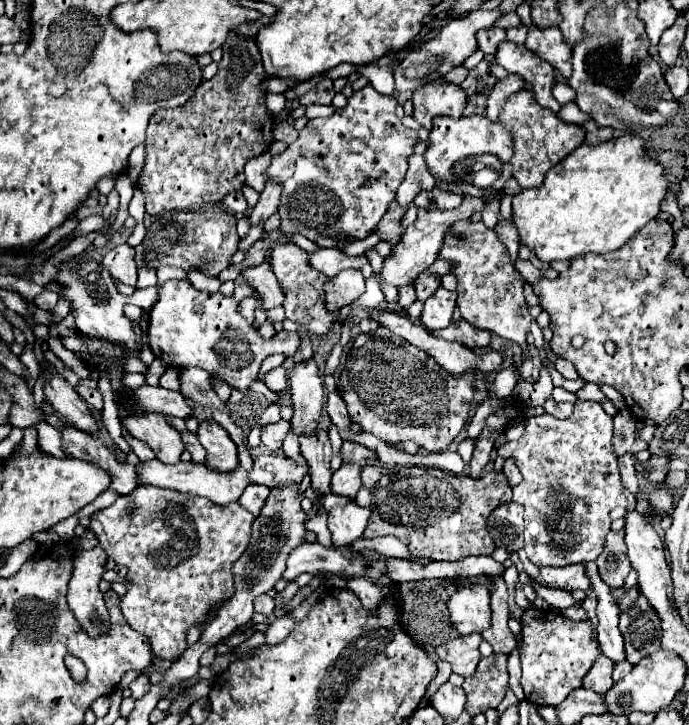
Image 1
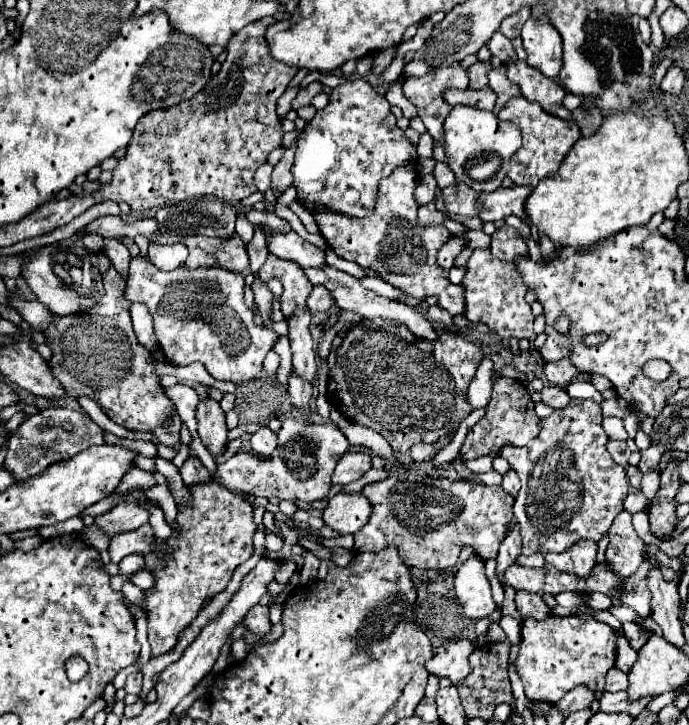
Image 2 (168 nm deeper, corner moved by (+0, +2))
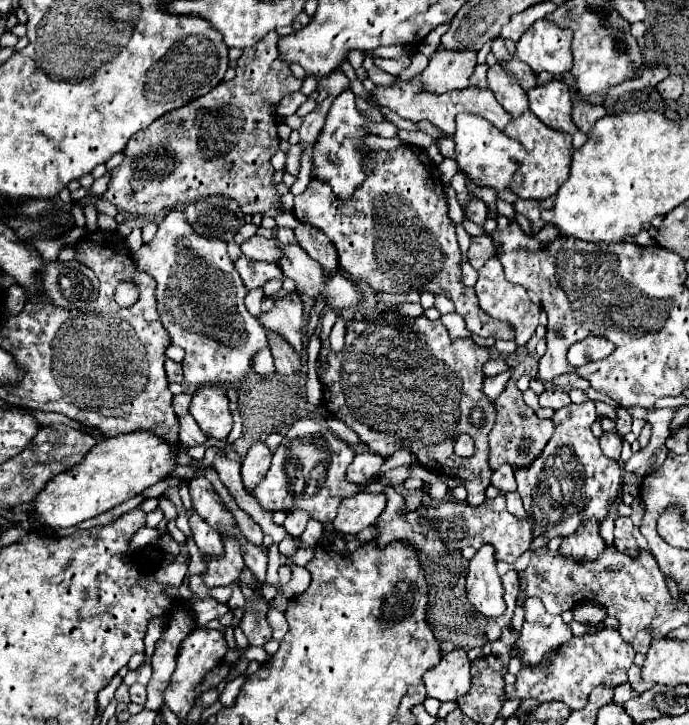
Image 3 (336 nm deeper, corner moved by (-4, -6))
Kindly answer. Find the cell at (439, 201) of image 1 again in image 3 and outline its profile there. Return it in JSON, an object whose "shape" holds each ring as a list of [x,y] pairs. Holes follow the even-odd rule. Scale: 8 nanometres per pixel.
{"shape":[[[475,197],[475,201],[471,201],[469,207],[465,209],[465,217],[471,219],[473,223],[477,223],[477,225],[483,225],[483,221],[487,219],[487,207],[485,207],[485,203]]]}

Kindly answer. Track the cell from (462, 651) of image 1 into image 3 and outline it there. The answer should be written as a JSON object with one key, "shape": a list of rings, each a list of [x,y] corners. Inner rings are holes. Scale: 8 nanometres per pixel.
{"shape":[[[451,651],[443,655],[441,663],[431,667],[423,675],[423,683],[427,689],[427,697],[433,697],[441,703],[459,699],[461,693],[467,693],[471,683],[467,653]]]}

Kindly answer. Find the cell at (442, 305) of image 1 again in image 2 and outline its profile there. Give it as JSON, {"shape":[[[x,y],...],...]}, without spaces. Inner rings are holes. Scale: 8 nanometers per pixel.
{"shape":[[[415,163],[399,167],[391,177],[385,177],[379,183],[379,197],[371,217],[355,219],[343,217],[341,213],[315,213],[315,219],[321,235],[339,257],[355,261],[361,267],[377,269],[383,281],[397,281],[397,287],[401,281],[401,289],[411,297],[423,299],[427,295],[435,295],[441,309],[457,315],[463,313],[463,287],[449,283],[447,271],[439,269],[435,263],[439,247],[451,235],[445,227],[421,227],[415,221],[419,207],[413,199],[417,177],[419,173]]]}

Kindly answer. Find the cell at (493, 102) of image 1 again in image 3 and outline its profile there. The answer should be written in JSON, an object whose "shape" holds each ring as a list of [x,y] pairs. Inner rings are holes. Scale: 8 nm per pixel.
{"shape":[[[499,63],[489,67],[487,71],[487,89],[495,93],[495,99],[511,117],[519,117],[525,109],[529,109],[525,91],[519,87],[515,77],[507,73]]]}

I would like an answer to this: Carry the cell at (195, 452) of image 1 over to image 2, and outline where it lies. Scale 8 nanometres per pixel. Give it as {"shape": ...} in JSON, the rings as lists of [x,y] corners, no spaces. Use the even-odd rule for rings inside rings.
{"shape":[[[191,455],[185,463],[183,463],[183,467],[179,469],[179,473],[181,473],[181,477],[183,477],[183,481],[189,485],[189,483],[195,483],[195,481],[209,481],[211,477],[209,477],[209,471],[205,469],[205,465],[201,463],[201,459],[199,457],[195,457],[195,455]]]}

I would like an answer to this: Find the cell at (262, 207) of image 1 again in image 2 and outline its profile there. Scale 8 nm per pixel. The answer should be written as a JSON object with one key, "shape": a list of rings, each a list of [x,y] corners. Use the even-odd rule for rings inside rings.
{"shape":[[[295,143],[291,149],[285,151],[281,161],[275,165],[273,175],[271,175],[271,191],[287,191],[291,187],[291,183],[293,183],[293,175],[291,175],[293,155],[295,155]]]}

